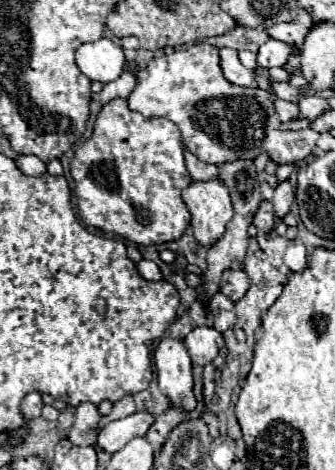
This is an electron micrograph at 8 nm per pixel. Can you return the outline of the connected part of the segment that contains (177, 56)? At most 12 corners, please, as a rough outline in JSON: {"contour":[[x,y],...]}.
{"contour":[[167,49],[129,109],[177,123],[203,163],[277,165],[319,133],[283,131],[273,93],[223,77],[219,49]]}

